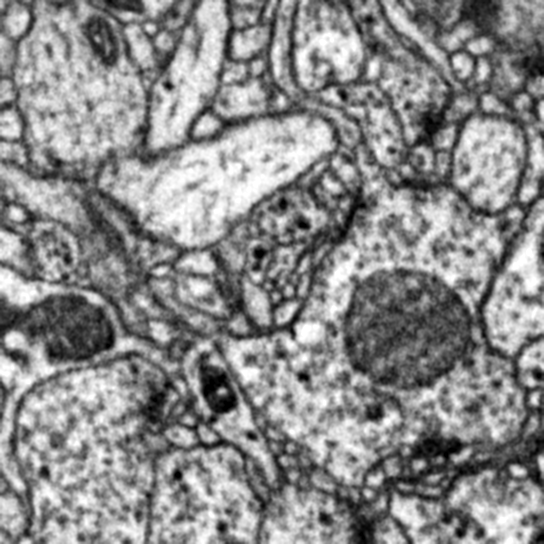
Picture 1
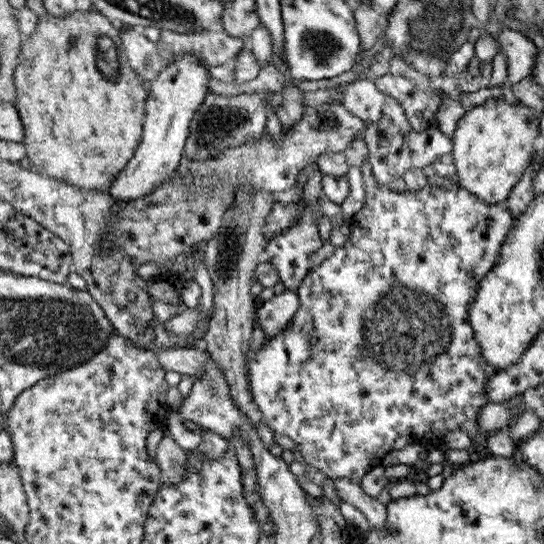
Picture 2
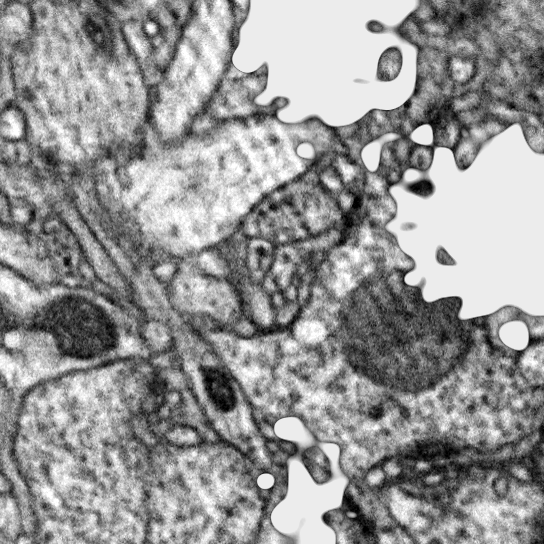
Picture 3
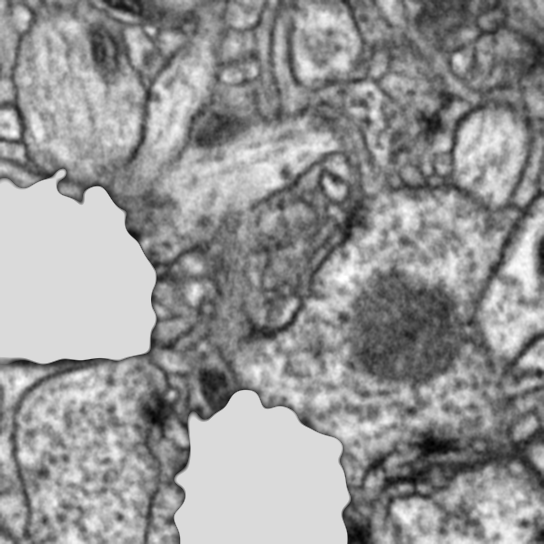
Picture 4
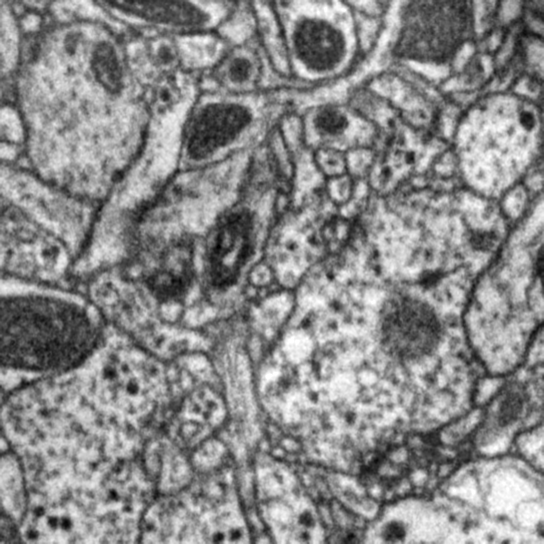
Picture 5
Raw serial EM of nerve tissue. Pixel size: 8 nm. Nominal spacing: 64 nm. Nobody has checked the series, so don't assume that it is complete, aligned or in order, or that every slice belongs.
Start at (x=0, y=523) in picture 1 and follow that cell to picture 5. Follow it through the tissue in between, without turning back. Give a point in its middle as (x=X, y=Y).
(x=11, y=481)

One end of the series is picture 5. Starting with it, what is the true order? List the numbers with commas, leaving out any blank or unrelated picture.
5, 2, 4, 1, 3

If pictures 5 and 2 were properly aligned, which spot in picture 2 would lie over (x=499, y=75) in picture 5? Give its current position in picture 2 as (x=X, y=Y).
(x=499, y=75)

